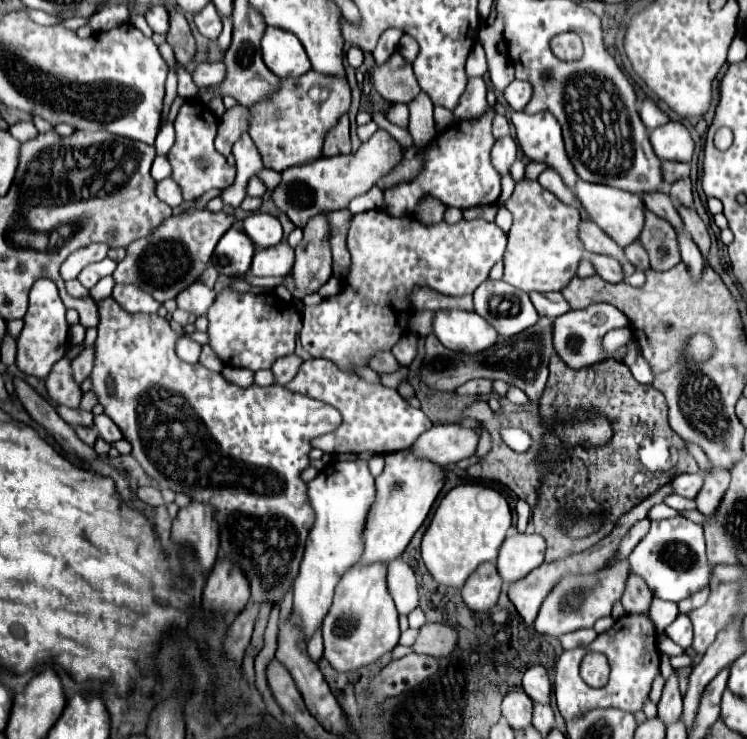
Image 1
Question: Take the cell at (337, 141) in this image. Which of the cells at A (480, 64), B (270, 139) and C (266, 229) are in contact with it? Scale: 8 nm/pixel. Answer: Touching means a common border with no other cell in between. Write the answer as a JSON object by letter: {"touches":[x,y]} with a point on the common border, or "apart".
{"A":"apart","B":{"touches":[329,132]},"C":"apart"}

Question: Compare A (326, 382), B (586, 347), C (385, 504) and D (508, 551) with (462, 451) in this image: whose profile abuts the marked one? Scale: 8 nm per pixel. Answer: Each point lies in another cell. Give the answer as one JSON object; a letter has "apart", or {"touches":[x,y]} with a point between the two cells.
{"A":{"touches":[419,436]},"B":"apart","C":{"touches":[425,460]},"D":"apart"}

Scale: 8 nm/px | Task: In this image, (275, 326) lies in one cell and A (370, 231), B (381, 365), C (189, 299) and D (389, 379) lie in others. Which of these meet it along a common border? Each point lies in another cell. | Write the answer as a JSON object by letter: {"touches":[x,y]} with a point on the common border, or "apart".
{"A":{"touches":[301,324]},"B":"apart","C":{"touches":[212,304]},"D":"apart"}

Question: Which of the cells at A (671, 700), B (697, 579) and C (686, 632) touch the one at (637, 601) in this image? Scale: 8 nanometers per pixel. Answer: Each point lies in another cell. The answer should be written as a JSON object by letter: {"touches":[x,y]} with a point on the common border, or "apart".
{"A":"apart","B":{"touches":[644,582]},"C":"apart"}

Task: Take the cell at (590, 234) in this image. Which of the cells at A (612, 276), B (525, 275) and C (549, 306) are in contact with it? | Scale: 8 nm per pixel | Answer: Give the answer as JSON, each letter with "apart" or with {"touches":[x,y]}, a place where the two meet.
{"A":{"touches":[604,254]},"B":{"touches":[579,238]},"C":"apart"}

